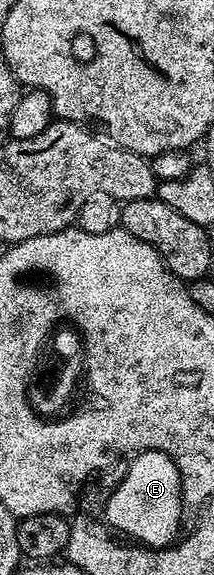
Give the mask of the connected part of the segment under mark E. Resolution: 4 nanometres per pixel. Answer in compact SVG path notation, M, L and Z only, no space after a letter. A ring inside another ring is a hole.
M156 450L139 451L128 464L125 476L105 504L104 521L110 529L148 549L166 548L178 539L177 532L185 513L180 470L167 453Z

